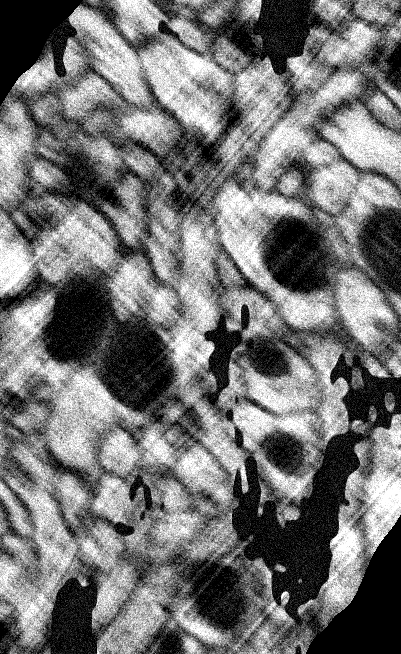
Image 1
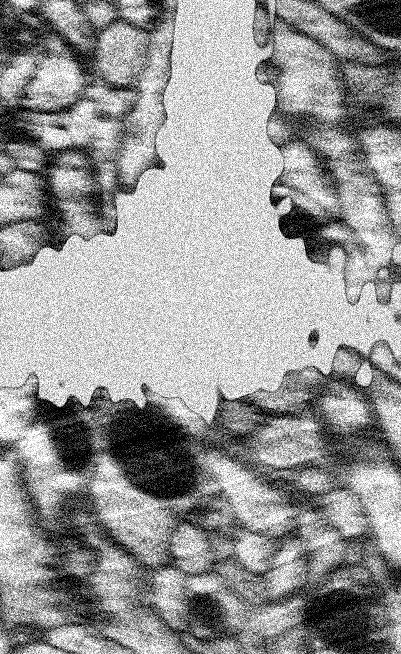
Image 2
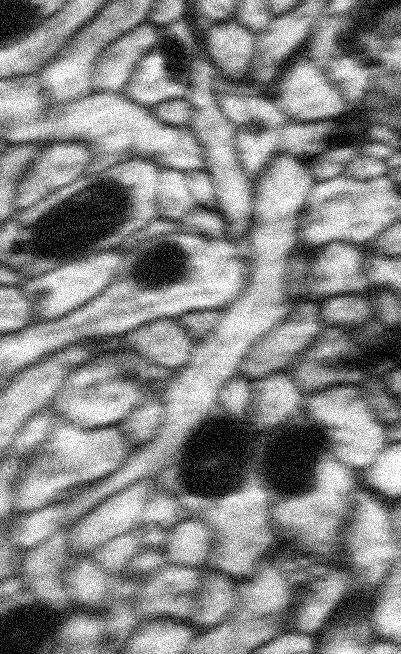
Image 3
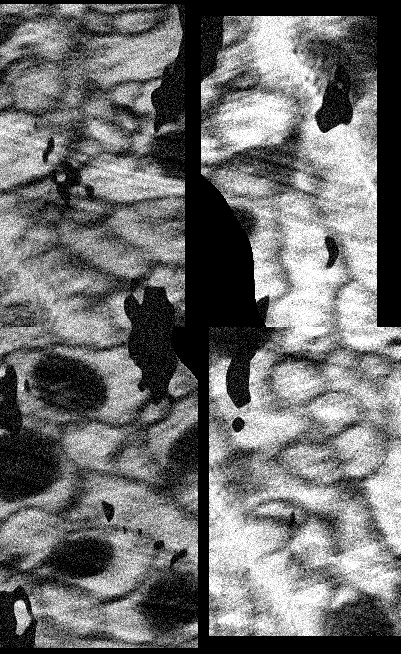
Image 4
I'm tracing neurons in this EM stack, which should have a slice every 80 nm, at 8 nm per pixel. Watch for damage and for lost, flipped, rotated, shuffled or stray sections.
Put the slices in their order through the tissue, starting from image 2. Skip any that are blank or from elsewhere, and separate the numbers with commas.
2, 3, 1, 4

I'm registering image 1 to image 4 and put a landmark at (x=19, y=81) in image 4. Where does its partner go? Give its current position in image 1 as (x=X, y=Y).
(x=263, y=66)

